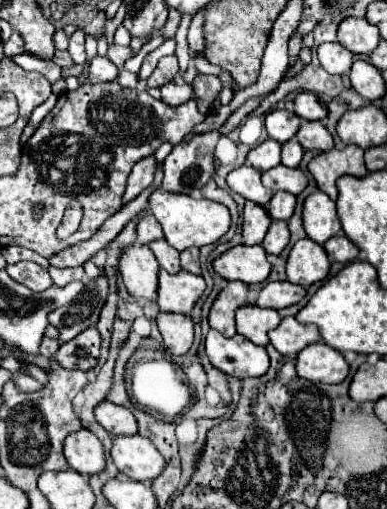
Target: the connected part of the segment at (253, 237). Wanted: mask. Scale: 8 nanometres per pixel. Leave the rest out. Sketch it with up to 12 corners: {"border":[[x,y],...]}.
{"border":[[253,201],[243,207],[243,243],[261,243],[269,213]]}

